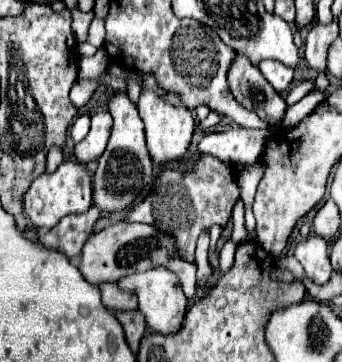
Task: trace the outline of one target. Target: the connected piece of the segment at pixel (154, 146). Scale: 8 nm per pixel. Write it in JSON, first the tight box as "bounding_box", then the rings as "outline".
{"bounding_box":[137,74,195,164],"outline":[[[143,74],[143,90],[141,90],[137,108],[139,108],[141,120],[145,122],[147,148],[149,148],[151,158],[159,164],[183,158],[183,154],[187,152],[191,144],[191,136],[195,130],[195,118],[191,110],[185,108],[185,104],[181,104],[181,98],[173,92],[165,92],[165,88],[157,84],[153,74]]]}

